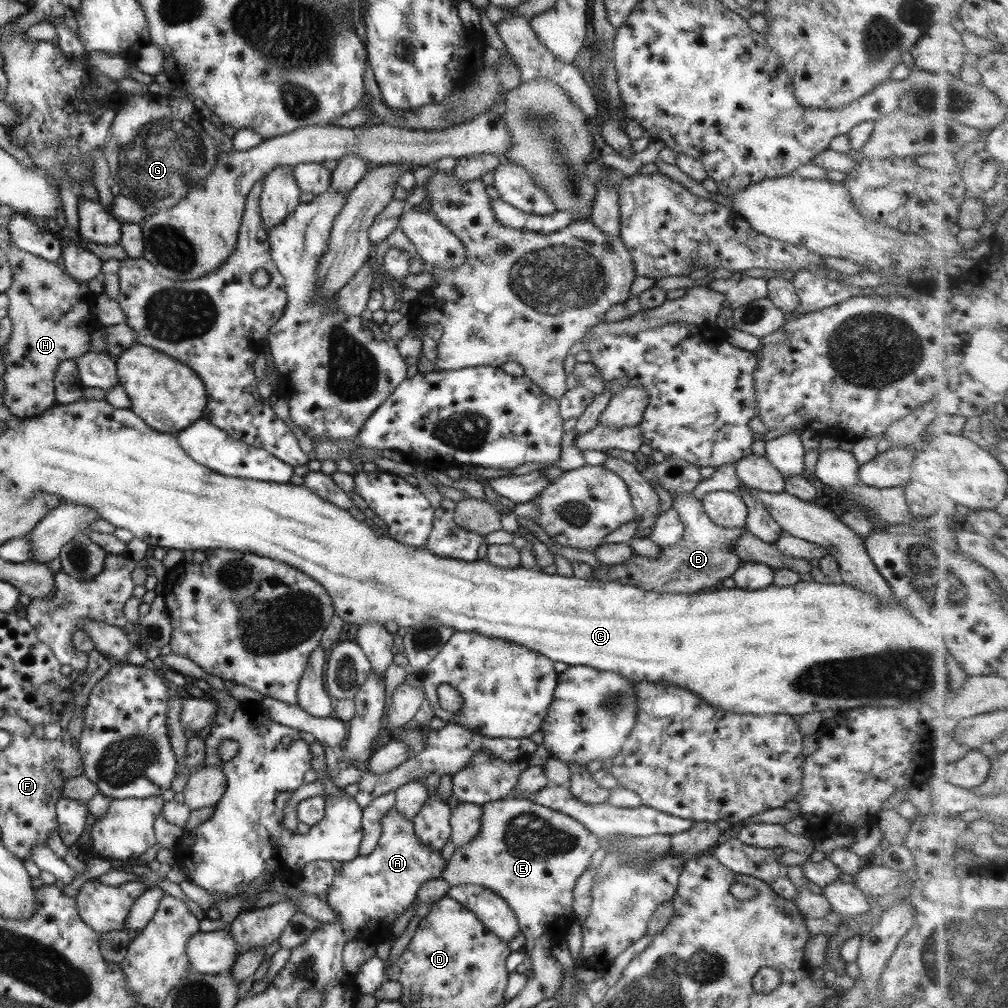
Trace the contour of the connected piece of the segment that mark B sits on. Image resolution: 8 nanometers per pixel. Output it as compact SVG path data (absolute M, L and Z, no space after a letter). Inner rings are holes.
M690 493L671 496L675 509L679 516L679 522L683 526L681 541L673 546L659 547L657 558L633 555L619 564L599 568L592 568L593 580L616 581L623 585L634 585L643 591L655 593L697 593L697 590L707 590L719 584L725 578L730 578L739 568L739 558L735 556L731 543L745 533L745 528L719 528L709 521L702 504L695 500Z

